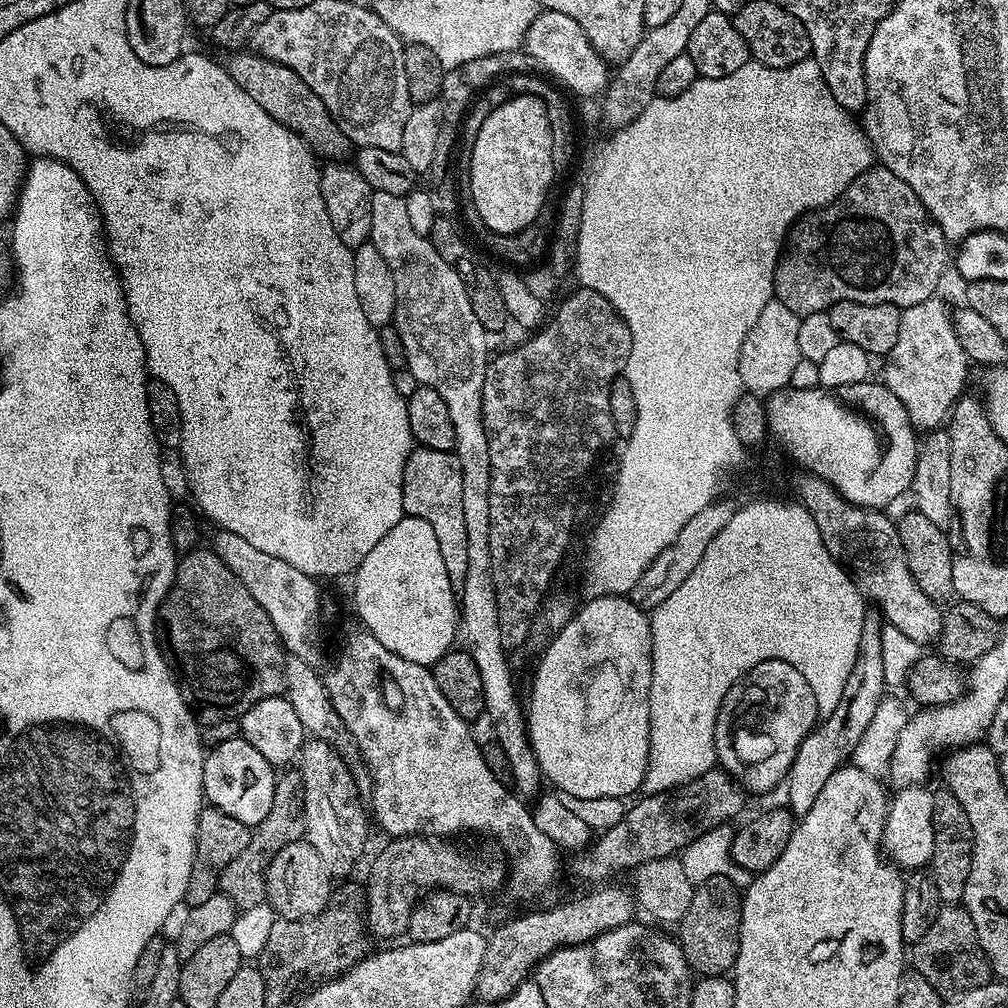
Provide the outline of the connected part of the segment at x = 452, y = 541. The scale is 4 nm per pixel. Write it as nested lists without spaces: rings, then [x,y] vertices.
[[[413,447],[404,467],[402,502],[405,516],[430,522],[434,535],[438,537],[438,550],[442,554],[442,563],[445,564],[446,574],[450,578],[450,586],[457,594],[461,593],[466,586],[469,548],[466,522],[462,522],[462,466],[455,451]]]

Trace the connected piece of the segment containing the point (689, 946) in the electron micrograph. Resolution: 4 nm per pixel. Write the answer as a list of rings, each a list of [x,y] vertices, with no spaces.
[[[717,878],[693,887],[690,910],[686,910],[678,925],[678,943],[693,973],[723,976],[735,969],[740,945],[741,903],[741,893],[728,880]]]

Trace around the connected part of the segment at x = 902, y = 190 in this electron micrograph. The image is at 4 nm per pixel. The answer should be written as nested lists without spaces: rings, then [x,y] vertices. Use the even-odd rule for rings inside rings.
[[[873,166],[867,168],[858,178],[854,178],[851,186],[835,202],[826,205],[825,208],[809,212],[807,216],[800,217],[792,225],[792,230],[787,235],[786,247],[780,253],[780,261],[776,264],[774,296],[786,306],[790,306],[790,310],[794,310],[799,317],[809,316],[815,312],[827,312],[838,302],[846,302],[847,300],[866,302],[867,304],[889,304],[903,310],[918,302],[933,299],[937,295],[936,287],[939,286],[940,279],[943,278],[947,268],[950,268],[950,241],[942,234],[938,222],[934,222],[934,218],[928,213],[926,206],[922,206],[918,194],[914,194],[914,190],[910,190],[910,186],[906,186],[906,182],[902,178],[898,178],[898,174],[894,174],[889,168]]]

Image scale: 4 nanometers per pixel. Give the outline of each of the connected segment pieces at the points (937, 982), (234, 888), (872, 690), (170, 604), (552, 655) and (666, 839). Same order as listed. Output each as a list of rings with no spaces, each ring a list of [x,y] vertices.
[[[944,904],[941,907],[930,930],[911,945],[910,964],[918,974],[922,974],[922,978],[926,978],[926,982],[930,982],[930,986],[934,986],[934,990],[938,990],[941,998],[962,994],[962,990],[974,990],[987,984],[994,976],[978,942],[974,921],[960,904]]]
[[[284,770],[277,775],[274,802],[270,806],[270,814],[262,818],[252,828],[250,842],[246,842],[246,850],[226,866],[220,875],[219,895],[230,898],[237,910],[245,912],[250,906],[258,906],[266,900],[266,873],[274,854],[282,850],[282,846],[292,844],[296,840],[304,840],[304,787],[299,771]]]
[[[865,611],[862,622],[862,642],[858,642],[858,658],[854,658],[854,670],[850,670],[850,678],[846,678],[846,686],[842,689],[842,698],[838,702],[838,706],[834,706],[832,713],[821,719],[818,726],[812,729],[812,732],[798,746],[797,756],[789,768],[786,779],[786,787],[788,786],[786,807],[797,818],[805,816],[810,810],[810,806],[814,806],[818,794],[822,794],[822,786],[826,786],[830,776],[851,761],[852,752],[858,746],[858,742],[862,742],[870,722],[874,722],[874,714],[878,714],[881,700],[885,699],[886,692],[884,690],[886,691],[887,680],[882,666],[882,638],[880,637],[884,625],[885,621],[879,611]]]
[[[201,546],[179,557],[172,589],[160,604],[158,643],[182,698],[201,725],[237,719],[244,716],[254,702],[285,691],[286,649],[280,642],[280,633],[274,630],[274,622],[270,622],[266,610],[254,602],[254,594],[238,582],[234,570],[230,570],[211,547]]]
[[[627,595],[597,596],[577,607],[572,621],[548,643],[539,657],[540,665],[532,676],[532,693],[526,696],[528,741],[540,767],[541,777],[553,784],[557,793],[574,794],[574,798],[628,798],[631,792],[640,792],[648,755],[650,754],[650,678],[652,677],[652,631],[650,616]]]
[[[720,768],[668,792],[645,795],[625,811],[617,826],[601,833],[591,848],[573,855],[572,872],[580,880],[596,884],[614,872],[635,870],[646,862],[677,855],[683,848],[712,828],[729,823],[744,806],[745,791]]]

